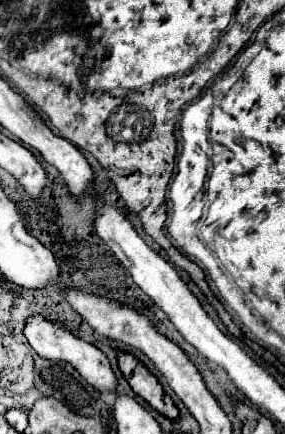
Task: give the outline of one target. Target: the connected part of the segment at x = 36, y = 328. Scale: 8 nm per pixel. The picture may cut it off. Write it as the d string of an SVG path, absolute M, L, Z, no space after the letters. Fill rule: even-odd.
M33 315L33 317L27 319L25 337L27 337L29 345L35 349L37 355L41 355L45 359L53 359L53 361L67 361L67 363L71 363L85 377L85 381L91 383L97 391L101 391L101 393L113 393L113 395L119 391L119 381L117 381L117 377L115 377L115 373L111 369L111 363L105 357L105 353L101 353L91 343L87 343L87 341L71 335L67 329L53 325L51 321L47 321L41 315Z

